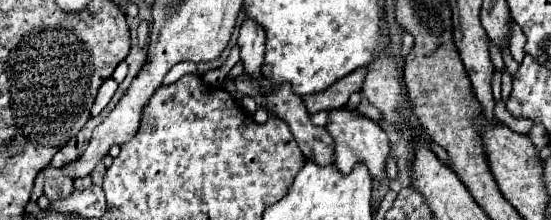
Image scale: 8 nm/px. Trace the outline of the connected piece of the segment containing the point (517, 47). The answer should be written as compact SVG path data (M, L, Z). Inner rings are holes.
M512 22L512 24L514 26L512 26L512 40L510 40L510 54L518 64L522 64L522 60L524 60L524 34L516 22Z

